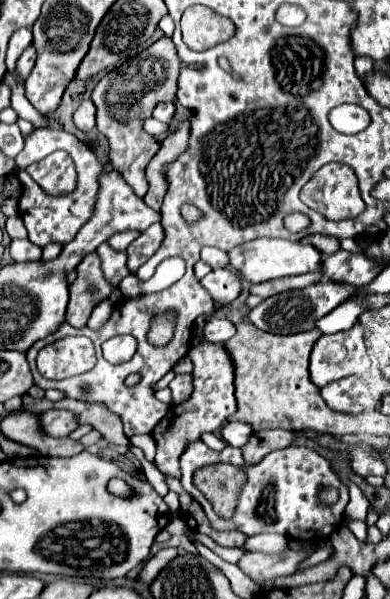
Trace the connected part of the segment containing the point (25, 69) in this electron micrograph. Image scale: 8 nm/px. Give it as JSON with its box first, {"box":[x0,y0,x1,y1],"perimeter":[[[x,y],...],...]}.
{"box":[17,44,35,78],"perimeter":[[[31,44],[31,46],[25,48],[25,52],[21,54],[21,58],[17,60],[17,72],[19,72],[23,78],[27,78],[29,72],[33,70],[33,66],[35,66],[35,48],[33,48],[33,44]]]}

